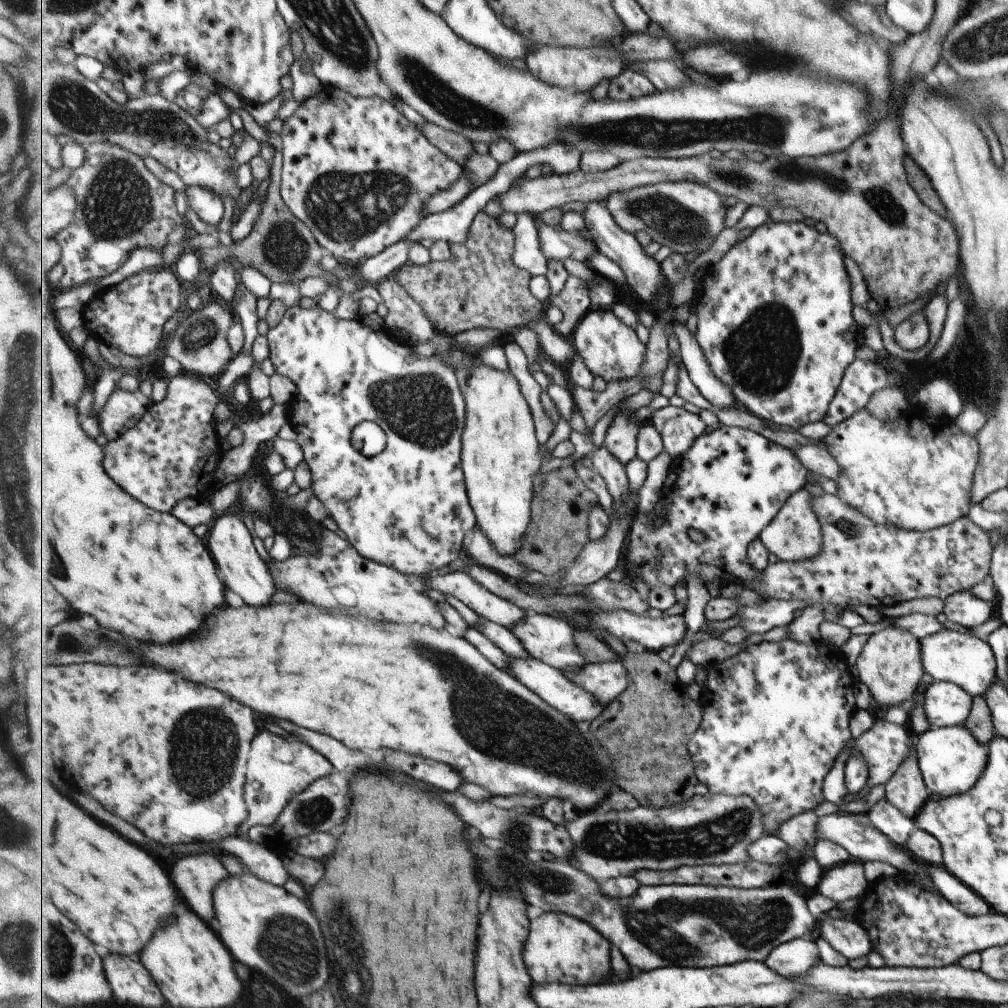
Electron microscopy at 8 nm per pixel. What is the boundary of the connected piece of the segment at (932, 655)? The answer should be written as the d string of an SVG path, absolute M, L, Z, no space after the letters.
M941 627L937 632L924 636L919 642L919 658L923 672L933 681L953 683L964 689L971 697L982 696L983 692L996 680L995 657L983 640Z

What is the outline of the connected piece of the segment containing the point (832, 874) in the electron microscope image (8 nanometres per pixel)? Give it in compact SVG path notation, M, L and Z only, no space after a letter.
M849 860L843 864L822 870L815 885L816 892L839 903L861 897L867 887L862 863Z

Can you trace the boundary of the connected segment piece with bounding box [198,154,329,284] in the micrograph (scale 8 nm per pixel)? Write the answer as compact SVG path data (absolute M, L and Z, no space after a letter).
M275 154L272 160L272 175L270 176L270 185L265 196L265 205L263 206L258 219L253 225L251 232L239 244L231 246L218 245L214 248L202 248L198 251L201 262L204 266L204 271L209 272L217 263L225 261L240 261L242 266L253 266L261 271L272 284L298 284L311 276L318 278L326 278L329 282L327 272L321 268L321 258L325 253L325 249L319 240L315 238L315 234L311 232L311 228L307 226L299 217L293 214L293 211L283 202L281 198L281 180L283 170L283 157L281 154Z

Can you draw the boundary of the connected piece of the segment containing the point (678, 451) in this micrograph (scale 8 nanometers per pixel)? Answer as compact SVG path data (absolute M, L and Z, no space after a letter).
M663 407L653 412L650 421L661 433L665 451L669 452L673 461L687 454L695 440L707 430L703 418L691 414L685 407Z

